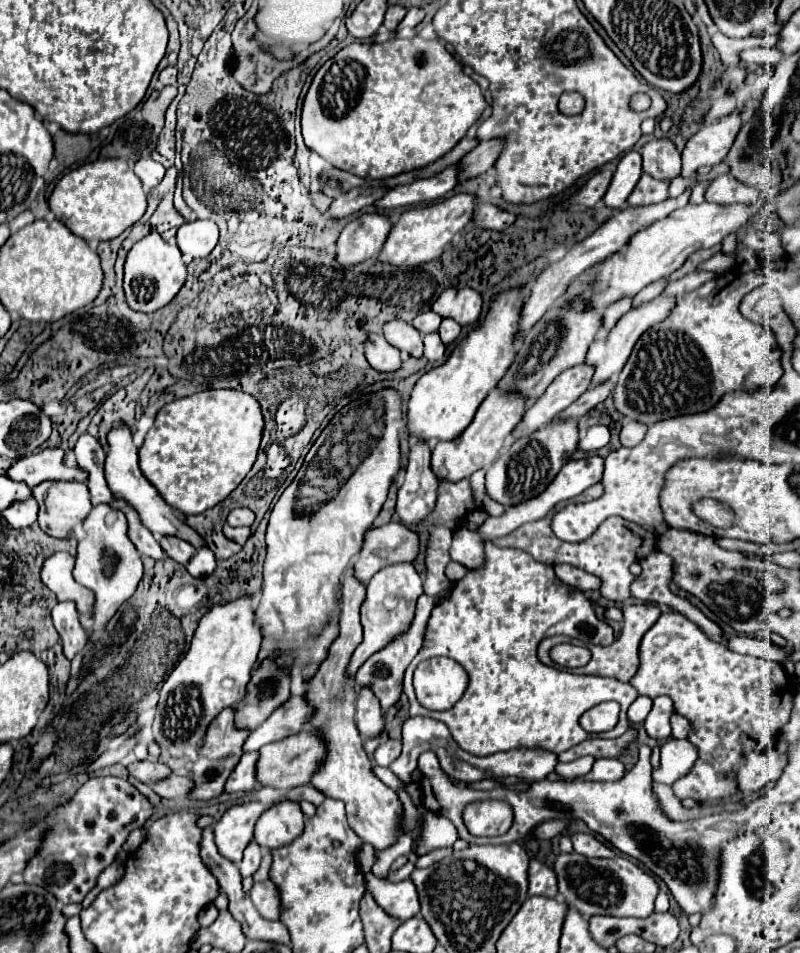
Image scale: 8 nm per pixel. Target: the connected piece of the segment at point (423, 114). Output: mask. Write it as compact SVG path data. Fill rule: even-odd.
M411 37L411 39L389 39L385 43L361 43L355 41L347 47L343 47L335 57L331 57L329 61L325 61L321 65L321 69L317 71L317 75L313 77L313 83L307 91L305 103L303 103L303 117L301 117L301 129L303 129L303 139L305 145L319 153L325 161L329 161L333 167L349 171L357 177L367 177L369 179L387 179L387 177L395 177L399 173L405 171L413 171L413 169L421 169L433 161L437 161L439 157L443 157L445 153L449 153L467 133L467 129L479 121L483 109L487 107L487 101L479 89L479 85L463 73L463 65L443 47L443 43L439 39L433 41L425 41L421 37Z

